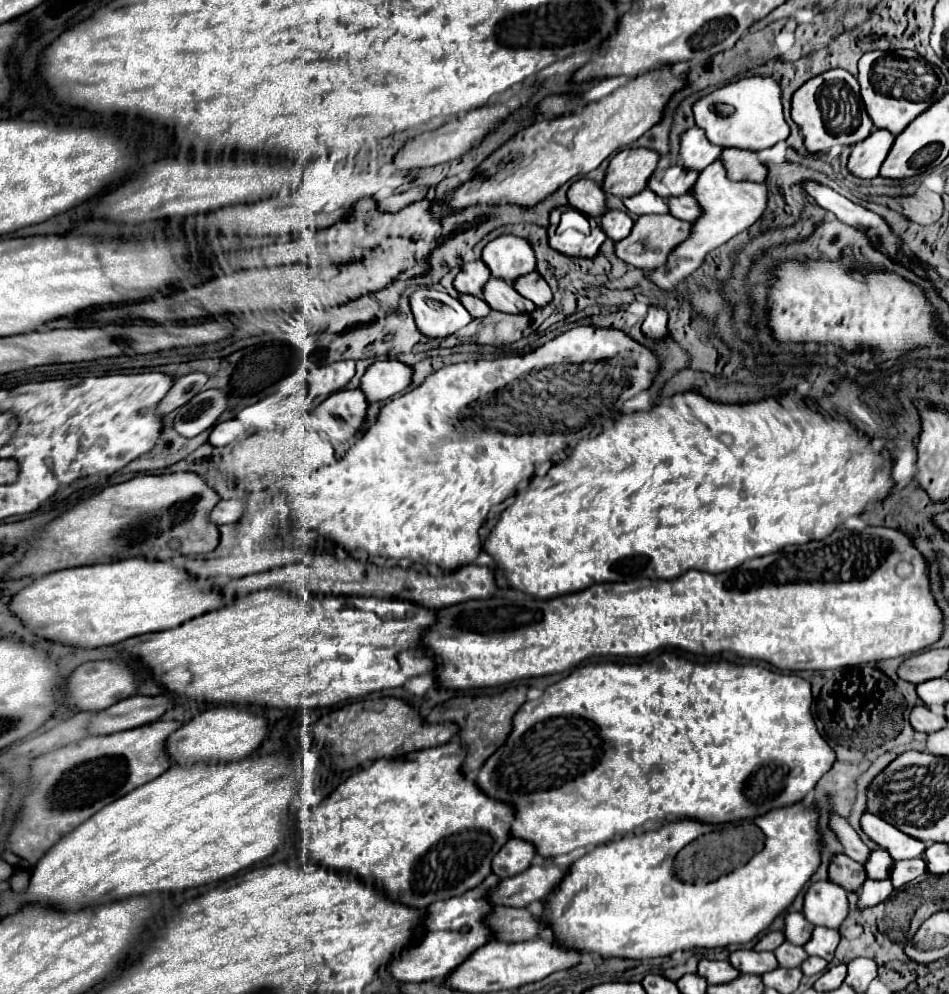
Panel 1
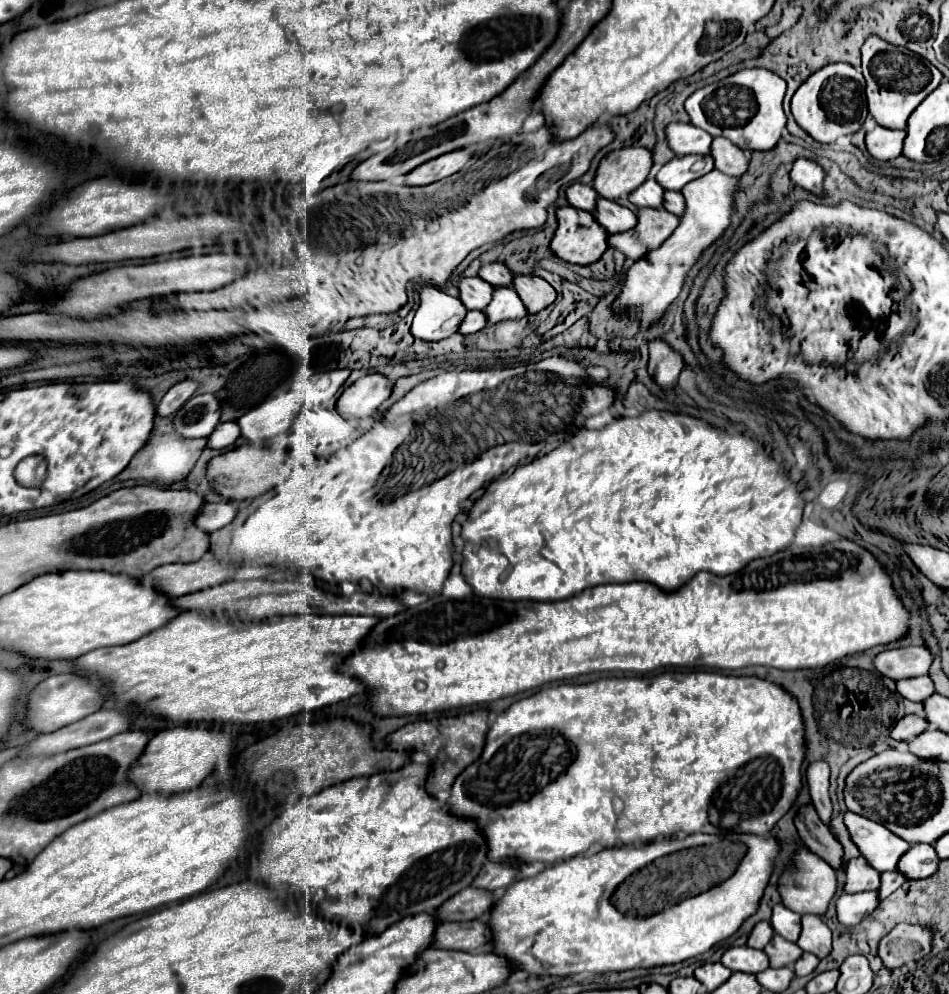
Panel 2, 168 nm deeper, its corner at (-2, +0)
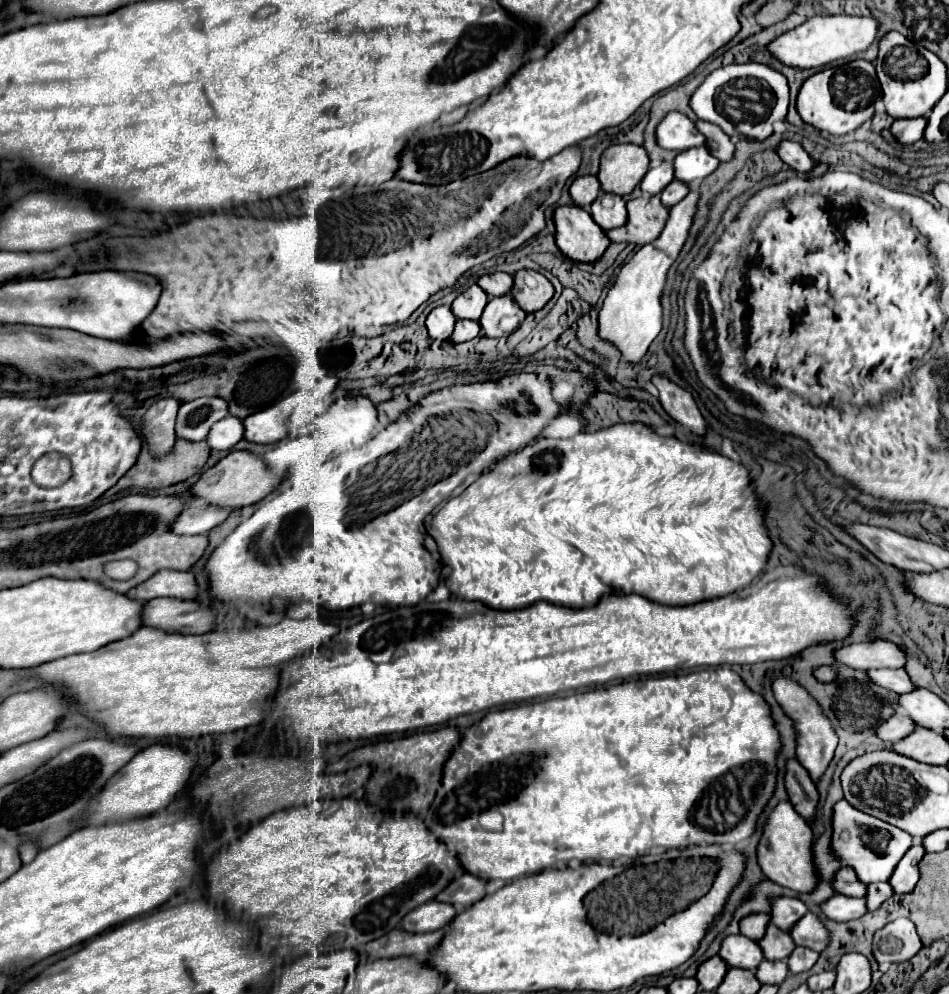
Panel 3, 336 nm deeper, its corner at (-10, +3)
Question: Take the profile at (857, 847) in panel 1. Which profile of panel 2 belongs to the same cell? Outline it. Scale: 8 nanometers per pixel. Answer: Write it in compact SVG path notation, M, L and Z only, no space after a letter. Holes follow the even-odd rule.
M814 761L808 765L806 769L806 781L808 781L808 791L812 797L812 803L820 815L820 819L828 825L830 823L830 815L832 815L832 801L828 795L828 777L830 777L830 769L826 761Z

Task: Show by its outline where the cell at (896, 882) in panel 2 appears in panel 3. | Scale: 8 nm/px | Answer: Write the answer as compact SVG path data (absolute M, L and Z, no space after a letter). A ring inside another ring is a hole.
M888 882L868 884L868 894L866 894L868 910L876 910L876 908L880 908L880 904L886 902L892 894L894 894L894 892L892 892L892 886L890 886Z

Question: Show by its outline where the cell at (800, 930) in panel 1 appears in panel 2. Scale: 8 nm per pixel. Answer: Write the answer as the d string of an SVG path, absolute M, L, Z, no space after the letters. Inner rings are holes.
M782 903L774 905L772 909L772 929L782 935L786 941L796 941L800 937L800 915L784 907Z

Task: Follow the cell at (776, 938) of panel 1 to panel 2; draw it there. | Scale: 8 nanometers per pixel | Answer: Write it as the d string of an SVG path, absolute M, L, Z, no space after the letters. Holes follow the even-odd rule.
M760 921L760 923L752 929L752 933L750 933L750 937L748 937L746 945L748 945L748 947L752 947L752 949L764 949L764 947L770 943L772 935L774 935L774 931L772 931L770 923Z

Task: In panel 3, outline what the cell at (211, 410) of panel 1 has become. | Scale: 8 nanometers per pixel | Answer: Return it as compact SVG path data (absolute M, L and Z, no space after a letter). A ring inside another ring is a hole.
M196 398L192 402L180 404L178 418L176 418L176 436L184 440L204 440L210 428L228 416L226 400L222 398Z

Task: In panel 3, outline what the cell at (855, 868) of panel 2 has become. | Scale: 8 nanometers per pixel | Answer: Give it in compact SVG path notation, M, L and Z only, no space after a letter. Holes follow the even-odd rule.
M840 868L840 872L836 874L834 880L834 890L838 894L846 894L846 896L866 896L868 888L864 882L856 880L856 872L852 872L852 868Z

